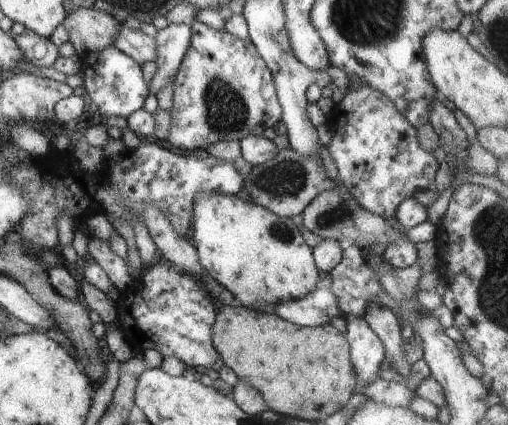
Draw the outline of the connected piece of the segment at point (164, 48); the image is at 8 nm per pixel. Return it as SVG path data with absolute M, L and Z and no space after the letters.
M170 23L167 28L158 31L155 37L158 51L155 60L157 70L148 84L151 95L155 96L161 91L178 72L191 36L191 26L185 23Z

